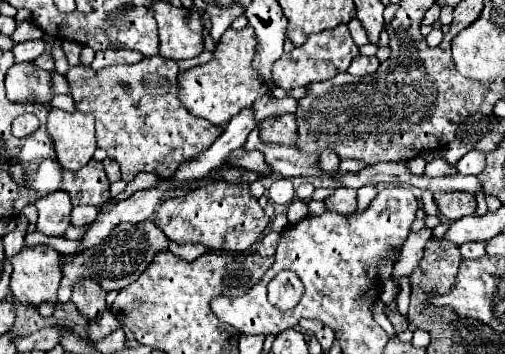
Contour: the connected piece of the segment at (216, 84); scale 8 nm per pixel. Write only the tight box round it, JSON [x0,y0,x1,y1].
[177,27,265,127]

